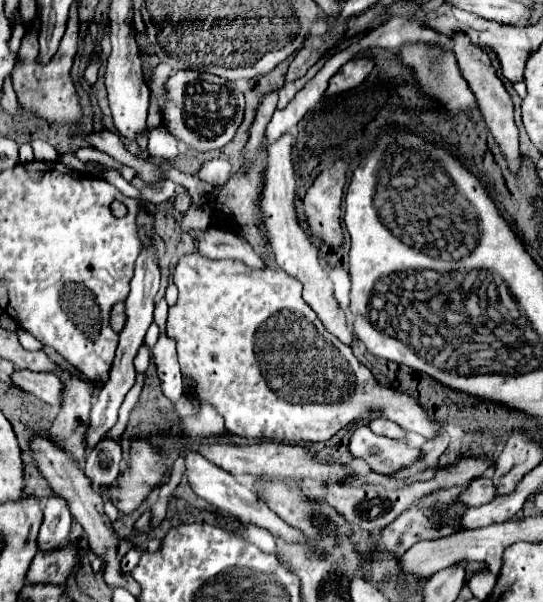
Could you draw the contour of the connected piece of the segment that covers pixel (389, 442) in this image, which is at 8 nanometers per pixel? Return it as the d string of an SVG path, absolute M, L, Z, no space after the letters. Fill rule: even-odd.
M367 425L359 427L349 443L353 457L365 459L373 471L393 475L399 469L413 467L423 457L421 449L409 447L405 441L375 435Z

